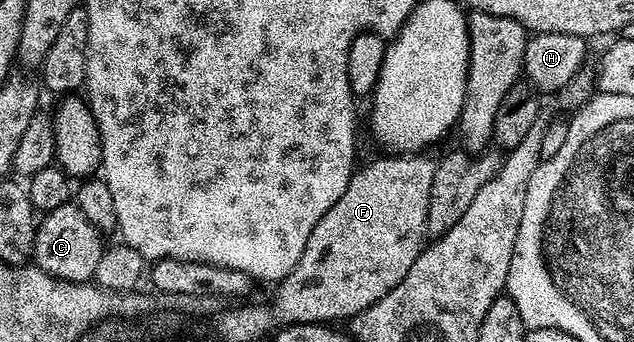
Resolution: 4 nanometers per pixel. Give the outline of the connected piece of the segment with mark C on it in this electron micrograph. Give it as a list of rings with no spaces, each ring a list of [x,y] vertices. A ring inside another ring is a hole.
[[[68,201],[63,206],[53,208],[44,213],[38,219],[35,228],[35,239],[31,245],[31,258],[34,265],[38,266],[51,277],[61,278],[67,282],[86,282],[94,279],[97,272],[97,260],[101,260],[105,249],[105,242],[102,242],[101,232],[89,220],[85,220],[85,212],[75,207],[74,201]]]

